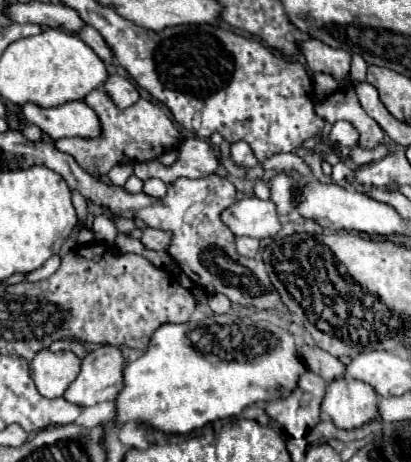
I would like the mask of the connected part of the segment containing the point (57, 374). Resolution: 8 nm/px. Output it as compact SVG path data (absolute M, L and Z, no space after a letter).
M44 349L42 353L38 353L30 361L30 371L40 395L48 399L62 397L70 383L78 377L80 363L82 359L70 349L58 353Z

